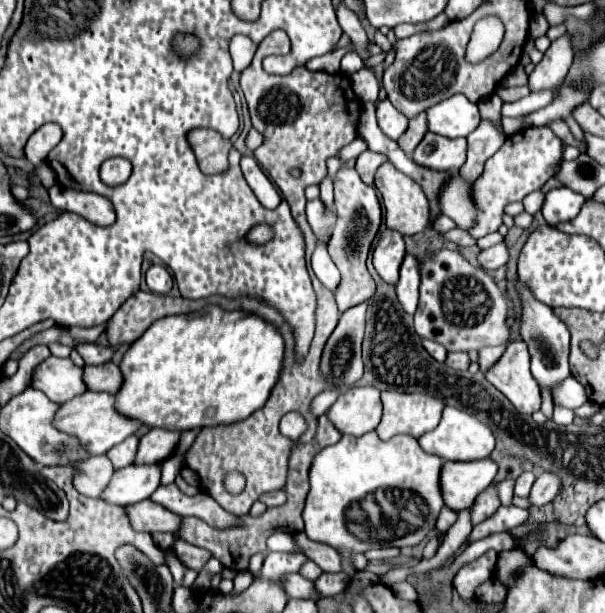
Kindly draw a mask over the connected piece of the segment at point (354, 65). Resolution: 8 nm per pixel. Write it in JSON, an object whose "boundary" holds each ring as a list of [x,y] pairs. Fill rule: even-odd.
{"boundary":[[[348,52],[341,60],[340,68],[343,73],[351,75],[364,66],[363,60],[355,52]]]}

